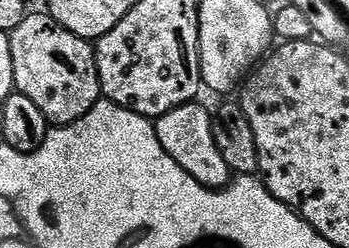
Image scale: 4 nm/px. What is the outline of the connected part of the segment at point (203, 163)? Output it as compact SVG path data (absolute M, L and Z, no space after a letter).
M199 104L182 105L158 117L154 122L157 139L161 147L169 151L169 159L174 159L180 167L189 171L189 175L193 175L197 183L210 189L224 189L233 179L233 174L229 163L225 163L224 157L221 156L217 139L213 139L212 110L210 108L207 110L205 106Z

